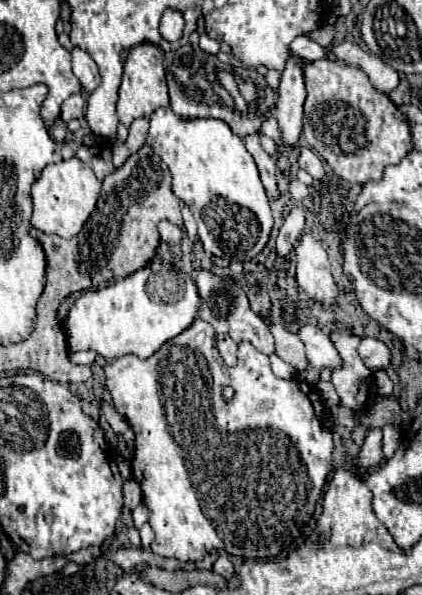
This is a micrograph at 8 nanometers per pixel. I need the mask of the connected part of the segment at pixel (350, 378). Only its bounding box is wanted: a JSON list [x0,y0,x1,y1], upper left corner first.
[331,330,375,412]

